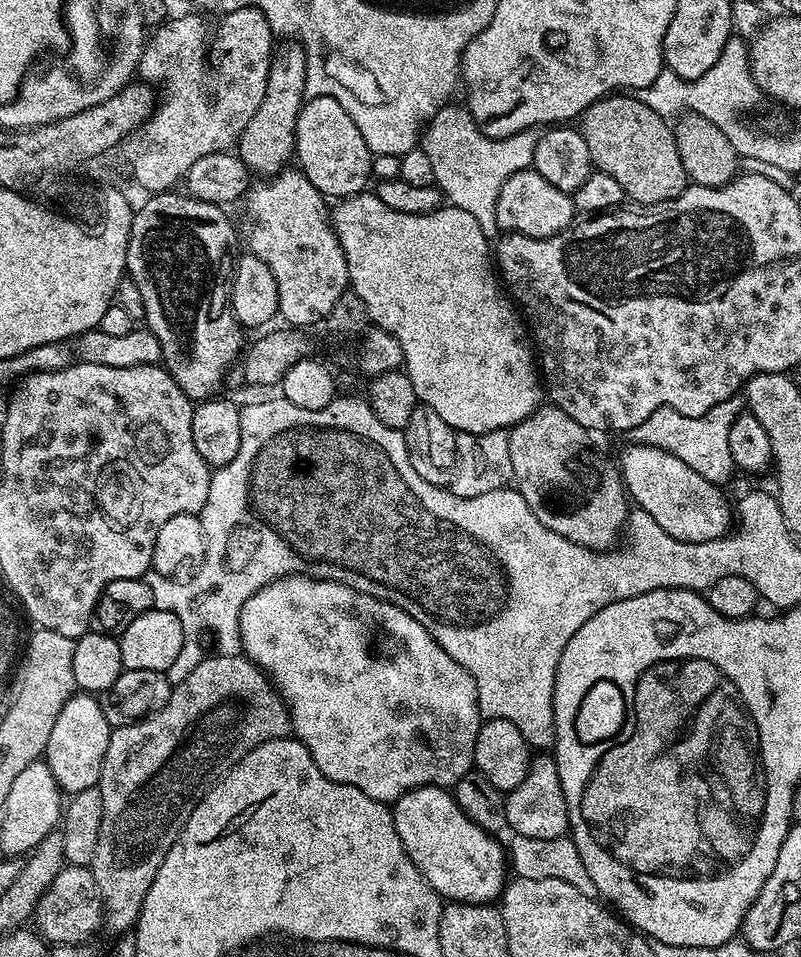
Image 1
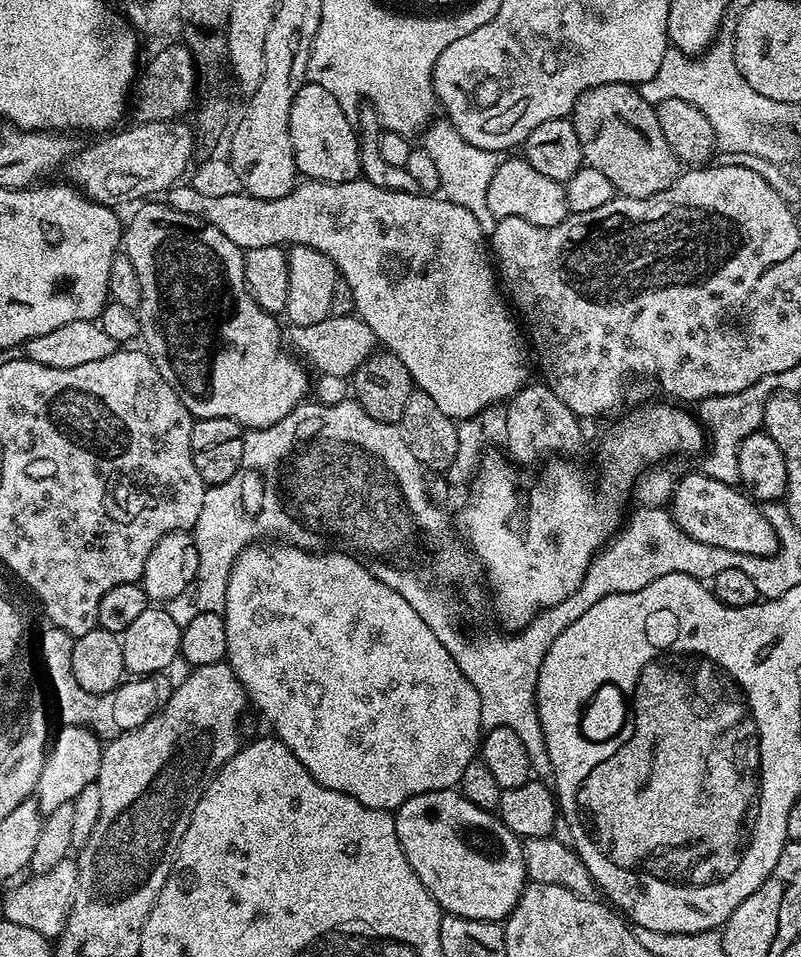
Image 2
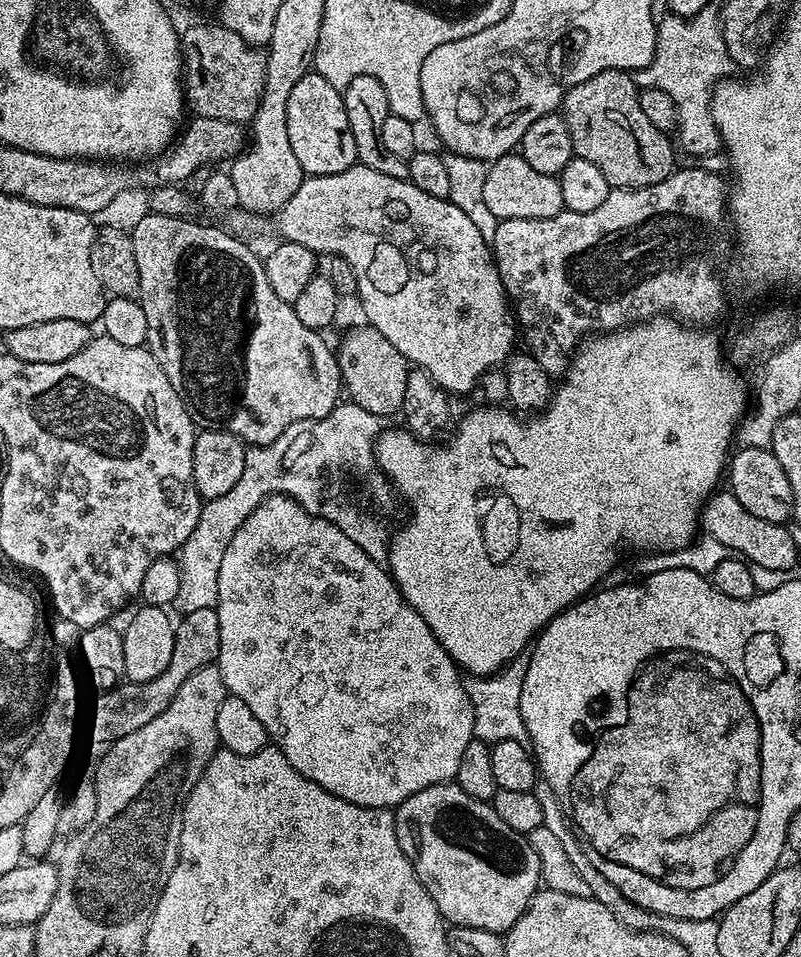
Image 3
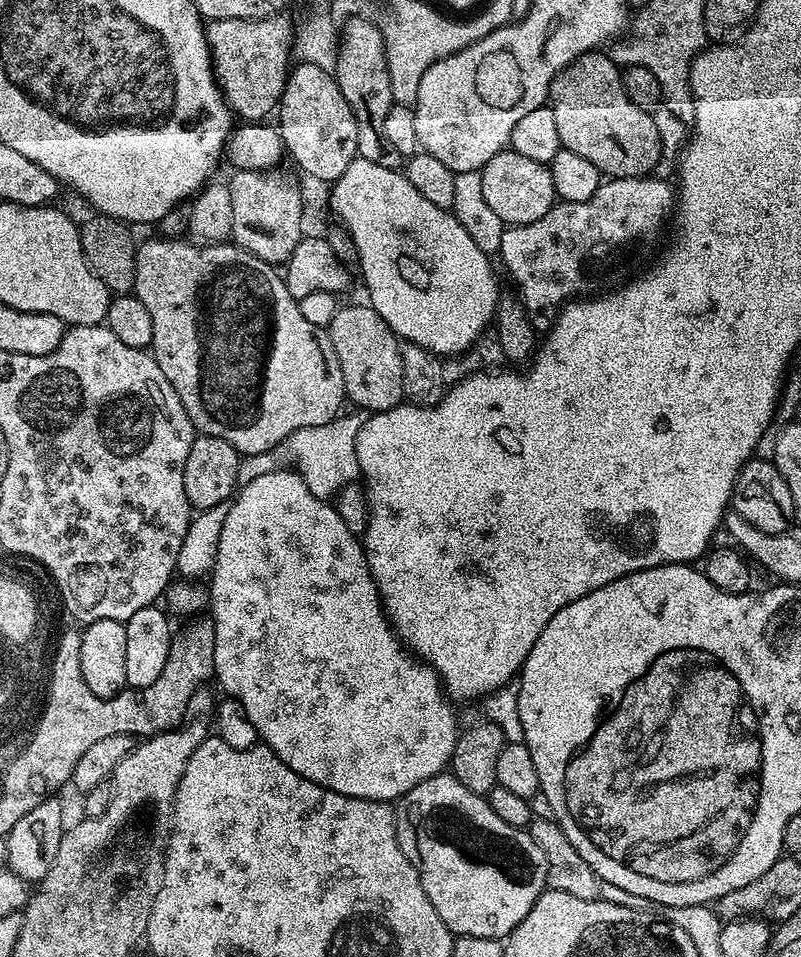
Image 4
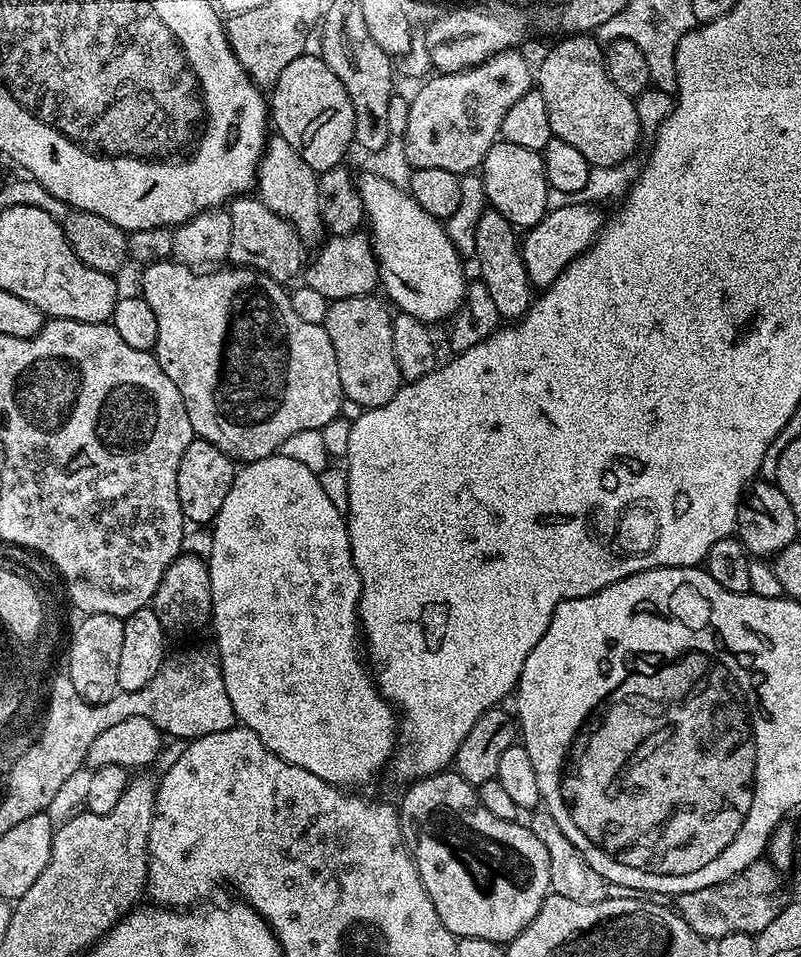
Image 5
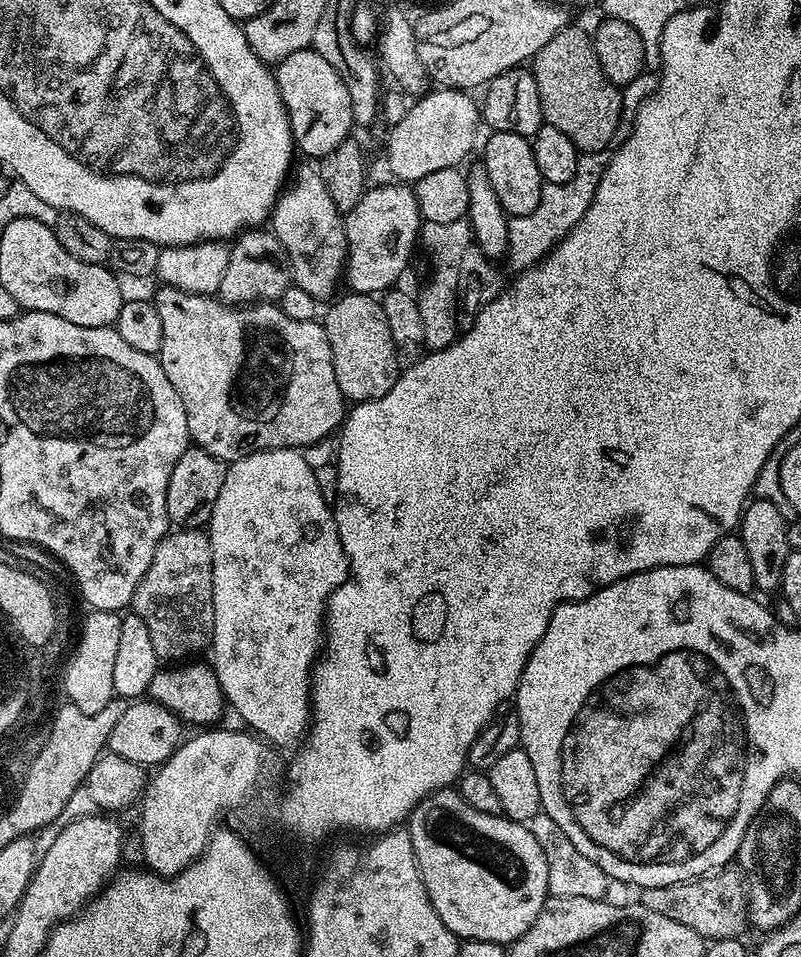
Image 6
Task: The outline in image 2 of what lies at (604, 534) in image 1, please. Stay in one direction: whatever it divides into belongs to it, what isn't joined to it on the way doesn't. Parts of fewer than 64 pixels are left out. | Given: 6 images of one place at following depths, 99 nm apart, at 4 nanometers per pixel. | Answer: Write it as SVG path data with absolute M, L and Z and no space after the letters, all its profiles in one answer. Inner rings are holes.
M529 382L507 401L502 440L508 443L507 455L517 465L532 464L539 456L572 458L584 444L580 424L581 421L570 410L570 406L566 406L566 402L562 402L562 398L558 398L558 394L554 394L547 384Z

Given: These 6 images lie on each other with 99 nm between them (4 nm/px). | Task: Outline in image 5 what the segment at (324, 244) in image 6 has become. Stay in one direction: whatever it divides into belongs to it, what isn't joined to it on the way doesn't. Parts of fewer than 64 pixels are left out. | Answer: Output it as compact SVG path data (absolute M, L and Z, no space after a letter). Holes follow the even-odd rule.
M275 134L267 137L260 165L256 168L254 188L258 199L270 210L274 210L274 214L281 216L300 235L305 245L316 246L321 243L326 229L318 206L318 174L306 166L306 162L302 162L298 150L294 150L286 138Z

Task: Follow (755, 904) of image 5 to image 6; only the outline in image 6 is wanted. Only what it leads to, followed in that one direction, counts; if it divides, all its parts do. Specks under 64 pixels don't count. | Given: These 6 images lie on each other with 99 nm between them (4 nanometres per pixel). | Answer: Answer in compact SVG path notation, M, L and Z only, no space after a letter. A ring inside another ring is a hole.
M725 866L706 876L696 876L686 882L674 882L670 886L650 886L638 892L638 902L654 914L674 918L682 926L690 926L705 941L730 940L739 937L746 928L746 877L739 867Z

